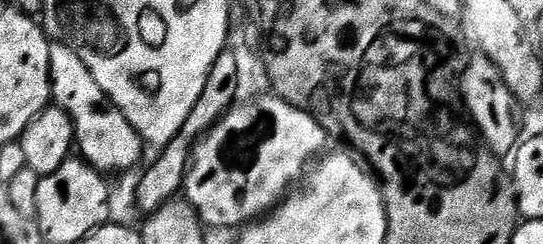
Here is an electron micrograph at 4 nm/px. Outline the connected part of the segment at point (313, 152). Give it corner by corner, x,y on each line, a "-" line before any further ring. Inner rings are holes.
267,92
264,98
242,102
232,106
223,119
204,138
200,138
191,156
185,198
194,208
200,223
207,228
239,228
274,210
288,191
304,177
313,160
324,153
323,145
329,139
328,131
317,124
313,116
301,112
301,108
293,108
293,104
289,104
284,98
275,97
274,93

